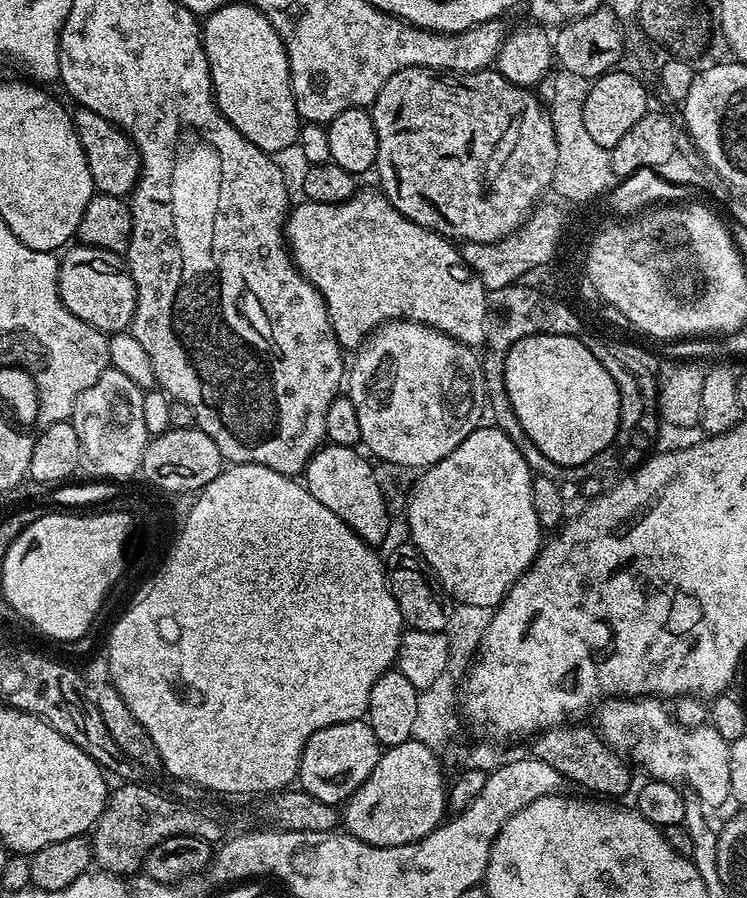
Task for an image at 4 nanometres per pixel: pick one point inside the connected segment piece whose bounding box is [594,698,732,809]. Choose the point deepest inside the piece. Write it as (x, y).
(640, 729)

